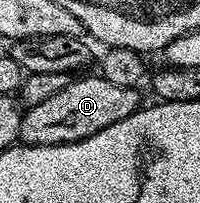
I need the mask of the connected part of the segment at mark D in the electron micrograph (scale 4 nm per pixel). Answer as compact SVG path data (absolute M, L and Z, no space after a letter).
M101 74L85 75L71 78L70 83L58 93L52 93L48 101L40 101L40 105L25 108L18 133L23 144L75 143L84 137L92 137L92 133L100 133L100 129L108 129L108 125L116 125L116 121L124 121L124 117L139 110L139 88L120 89L120 85L112 85L112 81L102 78Z

